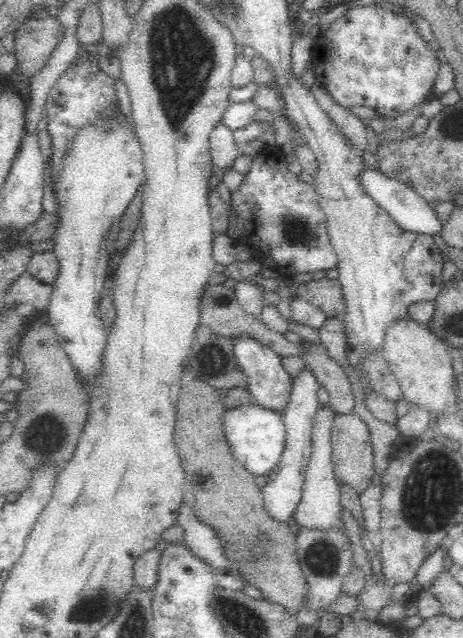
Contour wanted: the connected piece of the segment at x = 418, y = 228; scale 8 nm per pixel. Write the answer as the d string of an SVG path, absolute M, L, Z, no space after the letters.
M364 169L360 175L362 185L366 187L366 193L374 197L383 208L391 214L391 218L402 228L415 233L427 236L440 236L443 232L445 222L439 218L434 207L424 199L418 192L401 184L396 180L389 180L380 169Z

